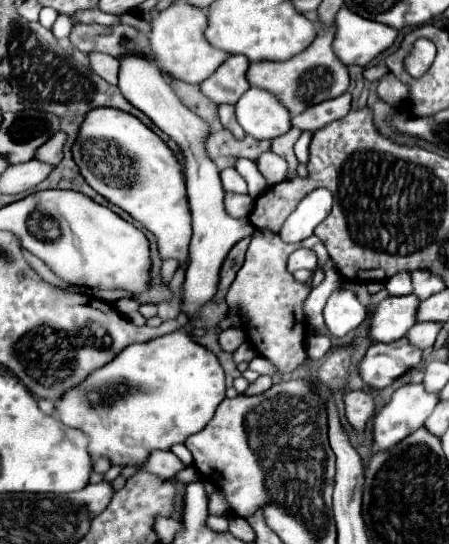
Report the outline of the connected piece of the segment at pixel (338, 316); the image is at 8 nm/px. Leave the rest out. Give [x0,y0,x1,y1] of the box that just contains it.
[324,289,364,337]

